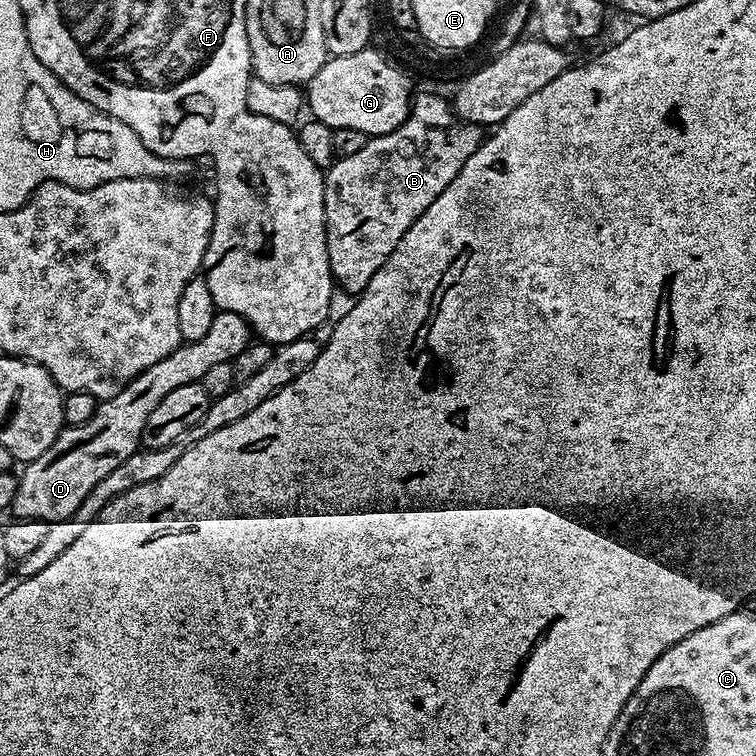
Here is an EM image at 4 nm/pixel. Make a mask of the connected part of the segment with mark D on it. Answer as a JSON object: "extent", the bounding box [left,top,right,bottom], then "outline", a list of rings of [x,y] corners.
{"extent":[11,311,253,525],"outline":[[[217,311],[214,322],[204,337],[181,343],[179,348],[175,348],[166,358],[162,358],[162,362],[154,362],[154,366],[142,370],[142,374],[129,380],[118,390],[118,394],[114,394],[108,400],[99,401],[94,414],[90,414],[86,422],[65,426],[58,434],[58,438],[54,438],[54,446],[50,446],[46,454],[27,461],[23,465],[24,473],[19,473],[16,481],[11,515],[18,520],[44,520],[49,525],[62,518],[70,518],[70,514],[74,514],[74,510],[82,506],[86,494],[90,494],[90,490],[94,490],[94,486],[98,486],[98,482],[102,482],[102,478],[106,478],[110,470],[115,470],[120,463],[126,462],[126,458],[130,458],[130,454],[134,454],[141,447],[140,439],[146,426],[146,418],[150,418],[154,406],[158,406],[158,402],[162,402],[162,398],[166,398],[170,390],[178,390],[178,386],[199,382],[202,374],[206,374],[206,370],[211,370],[213,366],[218,366],[218,362],[235,361],[236,356],[242,354],[242,350],[246,350],[246,346],[253,343],[253,340],[252,328],[241,316]]]}

